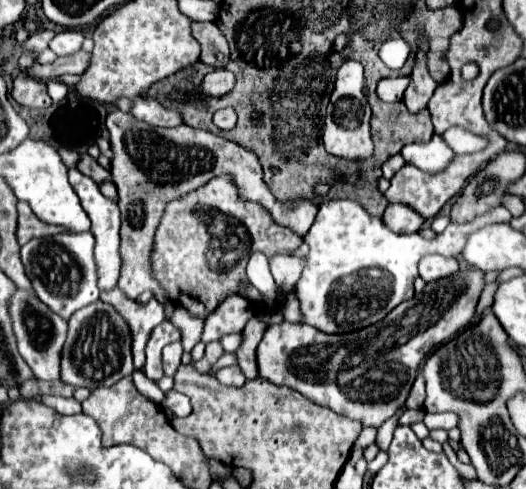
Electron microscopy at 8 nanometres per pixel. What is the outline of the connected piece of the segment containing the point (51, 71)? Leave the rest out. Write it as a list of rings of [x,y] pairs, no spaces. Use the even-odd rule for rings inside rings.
[[[79,50],[77,54],[57,58],[53,64],[47,64],[47,66],[33,64],[27,70],[27,74],[33,78],[41,78],[41,80],[59,78],[63,74],[85,74],[85,68],[89,66],[89,62],[91,62],[91,54],[85,50]]]

